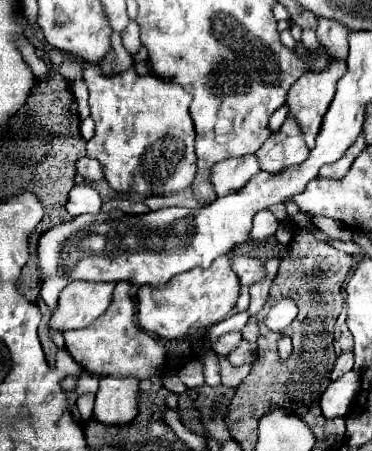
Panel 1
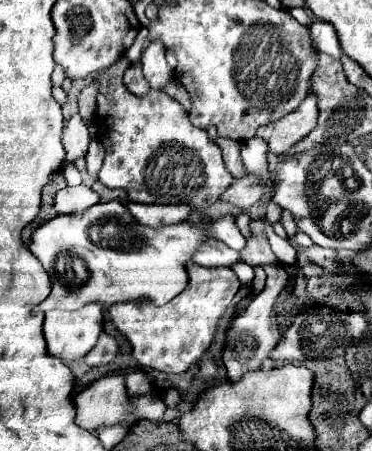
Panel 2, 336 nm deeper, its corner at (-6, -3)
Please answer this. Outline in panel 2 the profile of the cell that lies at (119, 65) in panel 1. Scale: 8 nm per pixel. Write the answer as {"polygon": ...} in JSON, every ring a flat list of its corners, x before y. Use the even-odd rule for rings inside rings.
{"polygon":[[135,63,135,65,131,65,127,71,125,71,125,85,127,85,127,89,133,93,133,95,145,95,145,93,149,93,149,83,145,81,145,77,143,77,143,71,141,71,141,67,139,67,139,63]]}

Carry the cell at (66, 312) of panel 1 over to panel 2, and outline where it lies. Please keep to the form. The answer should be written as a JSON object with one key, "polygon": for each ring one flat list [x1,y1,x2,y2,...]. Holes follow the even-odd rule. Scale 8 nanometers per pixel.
{"polygon":[[87,303,85,307,77,311,61,311,61,309,47,311,43,331,45,331,45,341,47,341,47,353,51,357,59,357,65,361,81,359,95,347,103,331,103,305]]}

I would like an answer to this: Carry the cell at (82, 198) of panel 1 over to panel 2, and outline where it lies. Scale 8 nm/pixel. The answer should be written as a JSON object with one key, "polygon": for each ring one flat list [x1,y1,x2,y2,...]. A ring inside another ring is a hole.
{"polygon":[[77,185,77,187,65,187,57,191,53,207,57,213,77,213,95,203,99,203,99,195,91,187]]}

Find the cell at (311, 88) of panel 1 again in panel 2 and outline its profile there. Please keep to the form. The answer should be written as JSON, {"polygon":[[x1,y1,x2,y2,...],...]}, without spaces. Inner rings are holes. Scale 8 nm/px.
{"polygon":[[307,95,307,99,289,115,275,123,267,123,257,129,255,137,263,139,271,153,281,155,291,145,295,145,301,137,305,137,311,129,315,129,319,111,317,111,317,99,315,95]]}

